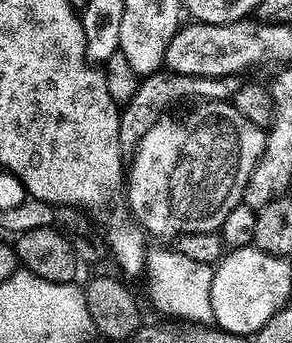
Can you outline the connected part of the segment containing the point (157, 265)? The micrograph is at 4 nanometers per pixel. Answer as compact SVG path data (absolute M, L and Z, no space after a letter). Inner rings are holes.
M171 246L155 247L152 247L147 253L145 269L146 279L149 278L151 282L152 302L167 315L180 316L181 319L195 324L191 326L214 325L215 315L211 301L212 265L193 262Z

